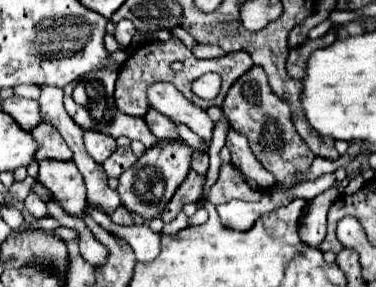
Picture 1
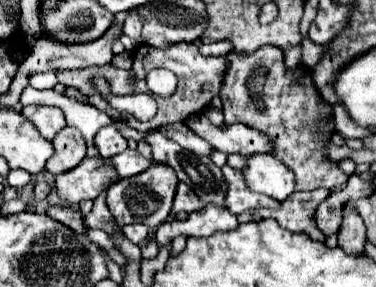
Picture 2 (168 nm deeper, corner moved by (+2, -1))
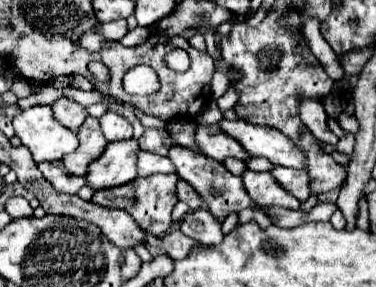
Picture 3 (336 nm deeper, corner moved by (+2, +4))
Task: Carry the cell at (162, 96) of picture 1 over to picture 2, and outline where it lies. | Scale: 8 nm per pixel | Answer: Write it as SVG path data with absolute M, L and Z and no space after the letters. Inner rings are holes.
M205 114L199 116L189 116L183 120L183 124L187 128L191 128L197 136L201 136L203 140L207 140L213 148L225 152L225 154L259 154L271 152L271 144L269 138L245 124L233 124L233 126L213 126Z

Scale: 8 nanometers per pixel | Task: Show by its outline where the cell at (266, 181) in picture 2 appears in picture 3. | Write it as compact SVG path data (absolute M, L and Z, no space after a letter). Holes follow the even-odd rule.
M273 167L273 177L293 195L297 195L297 199L307 201L311 197L311 177L305 171L297 171L297 169L289 169L289 167Z

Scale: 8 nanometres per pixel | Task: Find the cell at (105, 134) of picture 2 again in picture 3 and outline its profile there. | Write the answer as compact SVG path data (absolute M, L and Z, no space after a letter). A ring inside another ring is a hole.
M107 111L99 121L101 121L101 131L107 141L123 141L123 139L133 137L133 125L119 113Z

